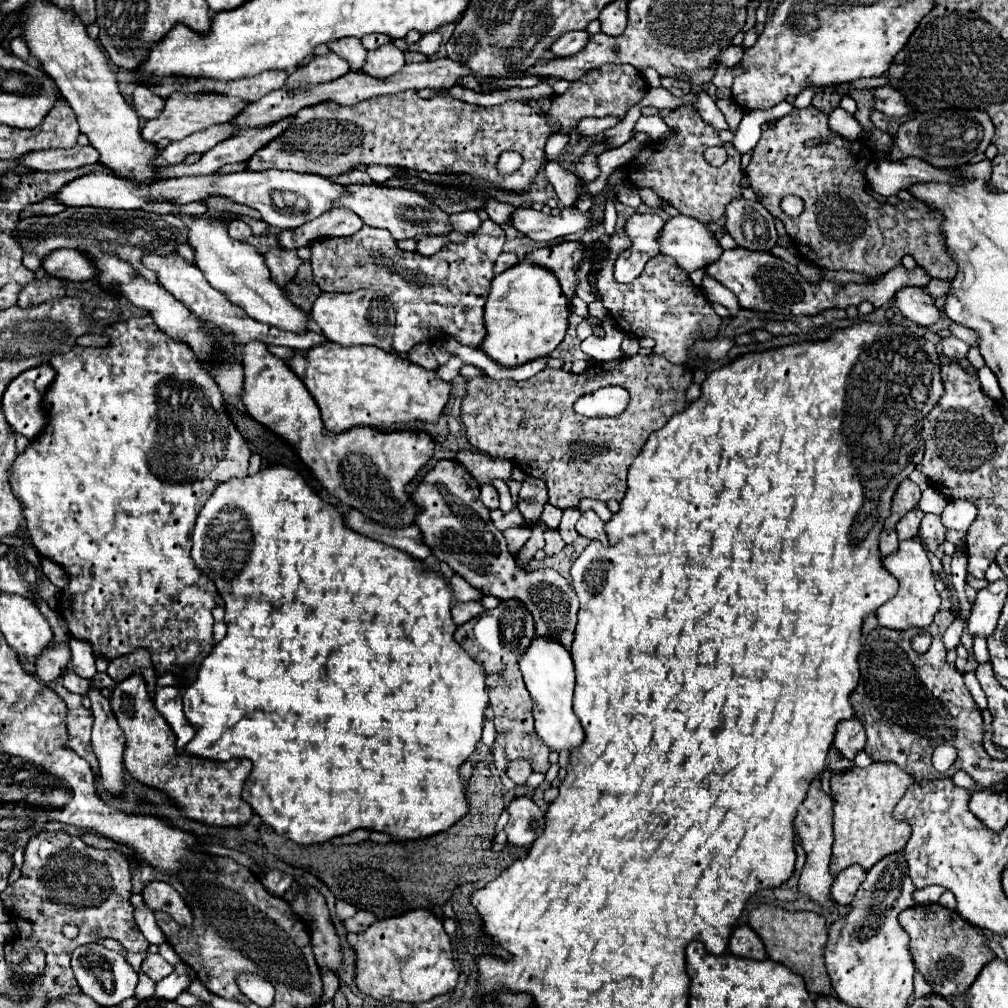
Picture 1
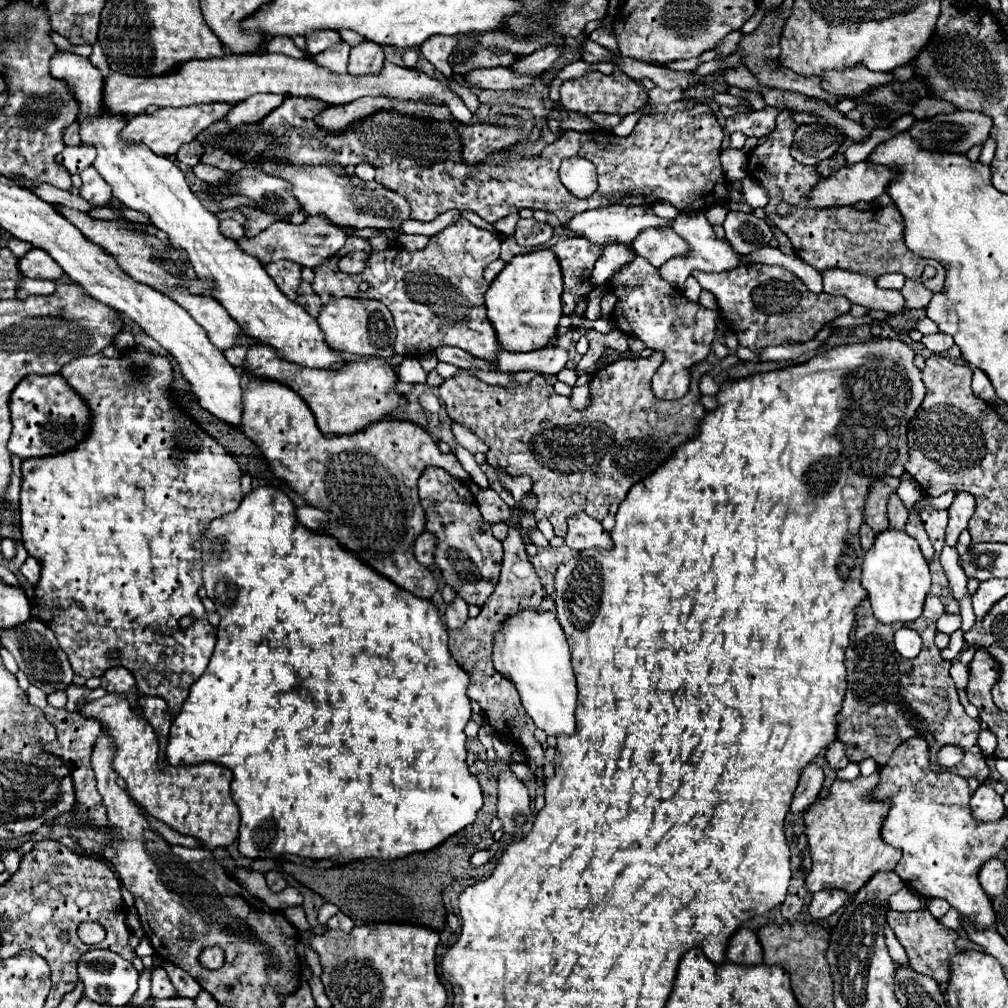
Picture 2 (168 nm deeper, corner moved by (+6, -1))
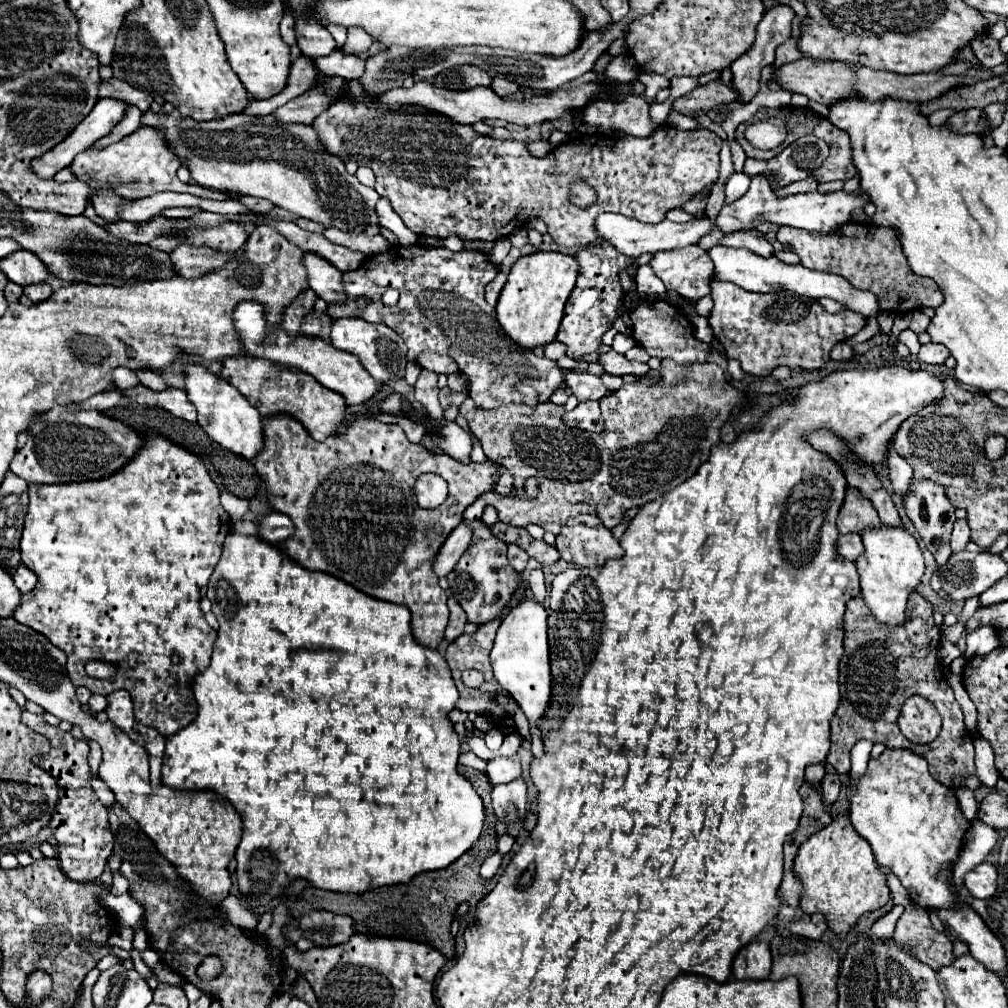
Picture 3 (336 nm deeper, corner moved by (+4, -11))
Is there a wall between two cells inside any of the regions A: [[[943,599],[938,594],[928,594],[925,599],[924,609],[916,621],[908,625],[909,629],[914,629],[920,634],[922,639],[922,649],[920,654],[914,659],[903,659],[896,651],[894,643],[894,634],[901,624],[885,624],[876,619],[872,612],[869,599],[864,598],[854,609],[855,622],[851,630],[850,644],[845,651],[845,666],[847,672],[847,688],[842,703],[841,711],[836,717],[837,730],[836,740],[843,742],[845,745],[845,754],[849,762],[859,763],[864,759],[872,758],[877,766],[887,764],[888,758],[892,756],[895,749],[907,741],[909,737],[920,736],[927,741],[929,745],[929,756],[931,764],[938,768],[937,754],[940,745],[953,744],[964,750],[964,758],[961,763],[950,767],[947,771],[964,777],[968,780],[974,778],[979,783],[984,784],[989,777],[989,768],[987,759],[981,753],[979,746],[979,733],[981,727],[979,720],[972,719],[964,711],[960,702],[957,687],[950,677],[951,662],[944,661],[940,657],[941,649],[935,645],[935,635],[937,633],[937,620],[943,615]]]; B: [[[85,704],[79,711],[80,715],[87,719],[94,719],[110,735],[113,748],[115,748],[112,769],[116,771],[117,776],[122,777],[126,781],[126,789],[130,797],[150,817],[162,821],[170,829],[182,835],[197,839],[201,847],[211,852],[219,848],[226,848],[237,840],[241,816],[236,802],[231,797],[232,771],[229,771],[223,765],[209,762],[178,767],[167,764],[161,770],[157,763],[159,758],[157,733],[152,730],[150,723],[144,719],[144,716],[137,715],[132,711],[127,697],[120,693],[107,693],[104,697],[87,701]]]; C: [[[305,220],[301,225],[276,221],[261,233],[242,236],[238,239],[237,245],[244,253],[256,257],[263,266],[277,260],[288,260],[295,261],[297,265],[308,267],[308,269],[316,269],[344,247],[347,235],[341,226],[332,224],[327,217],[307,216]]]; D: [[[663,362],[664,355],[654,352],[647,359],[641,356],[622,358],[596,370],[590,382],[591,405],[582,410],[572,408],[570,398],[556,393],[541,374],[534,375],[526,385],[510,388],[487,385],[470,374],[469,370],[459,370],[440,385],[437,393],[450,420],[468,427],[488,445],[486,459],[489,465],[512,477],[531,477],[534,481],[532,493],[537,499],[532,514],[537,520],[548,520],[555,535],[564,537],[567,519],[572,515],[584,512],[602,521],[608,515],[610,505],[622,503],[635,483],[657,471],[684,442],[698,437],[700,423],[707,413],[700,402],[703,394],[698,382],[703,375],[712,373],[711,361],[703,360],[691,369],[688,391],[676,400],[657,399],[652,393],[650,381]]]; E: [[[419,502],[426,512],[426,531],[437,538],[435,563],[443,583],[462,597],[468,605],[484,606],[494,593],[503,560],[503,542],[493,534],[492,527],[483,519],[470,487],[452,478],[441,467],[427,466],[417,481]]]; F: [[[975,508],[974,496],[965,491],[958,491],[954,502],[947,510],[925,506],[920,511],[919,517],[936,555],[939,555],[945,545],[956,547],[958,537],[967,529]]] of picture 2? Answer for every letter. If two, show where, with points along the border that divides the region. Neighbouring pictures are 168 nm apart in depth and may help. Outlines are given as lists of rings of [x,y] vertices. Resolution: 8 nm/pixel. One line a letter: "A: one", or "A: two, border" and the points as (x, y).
A: one
B: one
C: one
D: one
E: one
F: two, border (947, 510), (948, 520), (944, 532), (945, 544)

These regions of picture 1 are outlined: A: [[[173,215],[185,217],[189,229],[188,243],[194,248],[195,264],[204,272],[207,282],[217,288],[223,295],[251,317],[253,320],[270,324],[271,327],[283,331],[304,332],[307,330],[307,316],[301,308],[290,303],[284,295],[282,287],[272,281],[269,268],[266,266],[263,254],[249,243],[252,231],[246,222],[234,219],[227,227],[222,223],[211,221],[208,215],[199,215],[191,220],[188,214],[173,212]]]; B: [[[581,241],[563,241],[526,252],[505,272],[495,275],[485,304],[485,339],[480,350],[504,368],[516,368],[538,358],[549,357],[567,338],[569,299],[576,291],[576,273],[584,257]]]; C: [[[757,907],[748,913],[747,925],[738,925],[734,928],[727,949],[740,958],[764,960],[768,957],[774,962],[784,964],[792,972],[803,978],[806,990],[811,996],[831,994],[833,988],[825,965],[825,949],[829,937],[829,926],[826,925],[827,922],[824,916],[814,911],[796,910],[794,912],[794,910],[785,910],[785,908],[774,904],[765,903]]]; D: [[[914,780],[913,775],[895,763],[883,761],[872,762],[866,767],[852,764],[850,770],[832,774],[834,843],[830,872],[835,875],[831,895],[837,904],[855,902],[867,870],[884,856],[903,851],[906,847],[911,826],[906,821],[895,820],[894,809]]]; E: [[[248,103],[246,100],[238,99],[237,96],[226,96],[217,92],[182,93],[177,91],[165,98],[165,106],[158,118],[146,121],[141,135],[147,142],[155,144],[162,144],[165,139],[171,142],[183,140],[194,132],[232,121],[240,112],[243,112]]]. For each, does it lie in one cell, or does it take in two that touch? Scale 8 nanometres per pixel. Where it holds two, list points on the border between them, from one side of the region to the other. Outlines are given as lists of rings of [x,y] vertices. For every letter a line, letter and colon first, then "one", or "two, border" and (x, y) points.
A: two, border (227, 227), (227, 233), (233, 239), (248, 242)
B: two, border (520, 259), (545, 267), (557, 279), (561, 291), (569, 298)
C: two, border (747, 925), (761, 940), (767, 956)
D: two, border (866, 870), (859, 863), (852, 863), (835, 875)
E: one

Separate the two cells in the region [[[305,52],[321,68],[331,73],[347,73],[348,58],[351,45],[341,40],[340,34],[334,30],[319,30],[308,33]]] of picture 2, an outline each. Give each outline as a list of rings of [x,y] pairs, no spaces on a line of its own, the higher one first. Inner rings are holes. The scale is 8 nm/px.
[[[319,30],[308,33],[305,38],[305,52],[309,57],[315,57],[317,53],[331,49],[333,45],[339,44],[341,40],[340,34],[334,30]]]
[[[340,40],[339,44],[333,45],[331,49],[326,49],[322,53],[317,53],[312,57],[313,61],[321,68],[328,69],[331,73],[347,73],[348,58],[351,52],[351,45]]]

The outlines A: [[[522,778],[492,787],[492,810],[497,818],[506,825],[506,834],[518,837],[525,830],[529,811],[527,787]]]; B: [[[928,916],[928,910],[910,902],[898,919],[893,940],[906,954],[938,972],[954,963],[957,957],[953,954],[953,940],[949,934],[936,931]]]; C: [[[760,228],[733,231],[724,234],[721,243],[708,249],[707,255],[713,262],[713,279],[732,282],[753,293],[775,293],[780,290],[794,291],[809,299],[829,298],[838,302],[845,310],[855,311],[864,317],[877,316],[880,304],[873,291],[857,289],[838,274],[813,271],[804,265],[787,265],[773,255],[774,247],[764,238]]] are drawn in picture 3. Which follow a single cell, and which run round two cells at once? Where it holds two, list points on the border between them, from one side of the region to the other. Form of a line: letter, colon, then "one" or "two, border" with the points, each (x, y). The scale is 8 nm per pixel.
A: one
B: one
C: two, border (720, 244), (746, 248), (762, 256), (772, 255)

